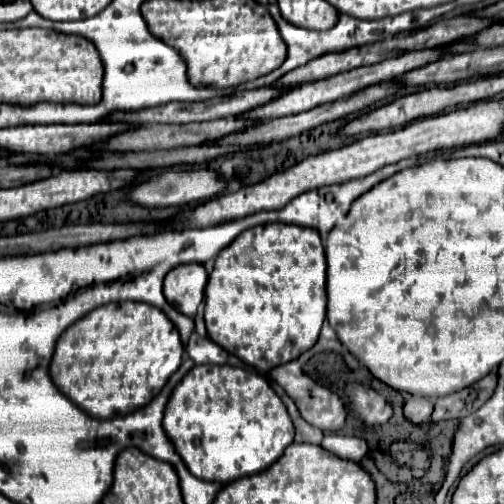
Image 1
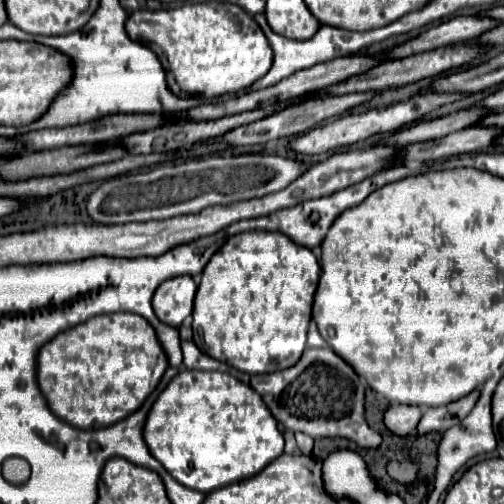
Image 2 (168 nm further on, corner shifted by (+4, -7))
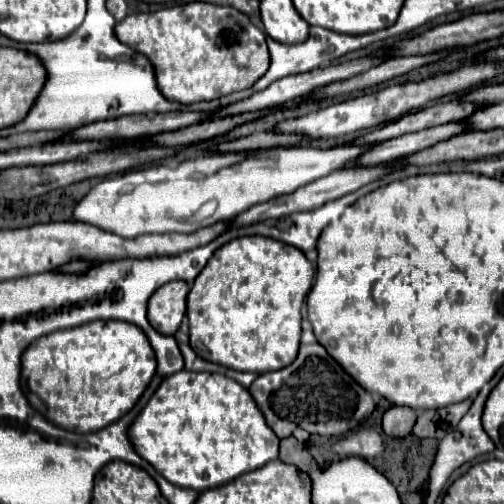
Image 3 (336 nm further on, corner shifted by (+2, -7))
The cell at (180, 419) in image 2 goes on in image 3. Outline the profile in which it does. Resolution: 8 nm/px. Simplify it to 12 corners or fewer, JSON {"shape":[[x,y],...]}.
{"shape":[[188,370],[162,380],[128,436],[196,492],[276,460],[244,386]]}

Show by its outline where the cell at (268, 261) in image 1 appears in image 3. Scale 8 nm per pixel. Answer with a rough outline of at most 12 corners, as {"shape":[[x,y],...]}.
{"shape":[[242,236],[188,294],[198,356],[242,372],[296,360],[314,266]]}

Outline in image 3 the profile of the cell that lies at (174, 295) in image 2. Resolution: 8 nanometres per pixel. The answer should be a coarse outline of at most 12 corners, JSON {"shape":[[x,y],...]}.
{"shape":[[188,284],[160,286],[148,300],[148,320],[174,336],[186,316]]}

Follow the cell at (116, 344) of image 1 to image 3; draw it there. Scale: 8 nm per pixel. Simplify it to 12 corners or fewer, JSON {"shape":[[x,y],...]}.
{"shape":[[136,324],[38,338],[22,390],[88,434],[128,414],[156,374]]}

